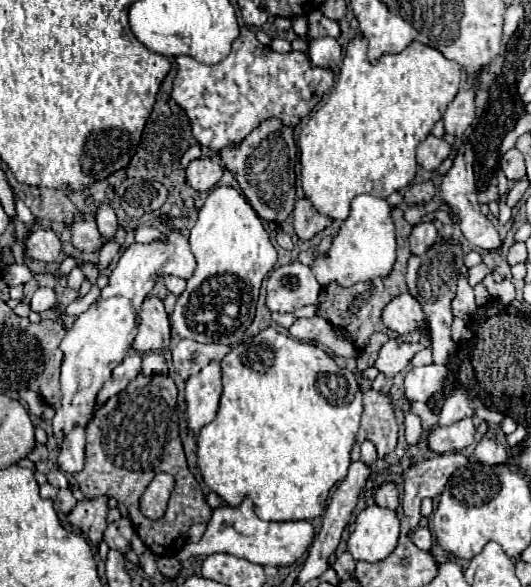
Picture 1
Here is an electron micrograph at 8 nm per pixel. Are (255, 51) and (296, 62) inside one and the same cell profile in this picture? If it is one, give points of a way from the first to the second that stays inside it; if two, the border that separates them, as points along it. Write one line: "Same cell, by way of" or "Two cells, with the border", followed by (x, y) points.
Same cell, by way of (276, 59)

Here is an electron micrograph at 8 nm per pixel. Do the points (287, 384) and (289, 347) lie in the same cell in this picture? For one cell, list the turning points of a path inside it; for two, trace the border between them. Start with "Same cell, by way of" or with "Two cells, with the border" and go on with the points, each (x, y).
Same cell, by way of (279, 367)

